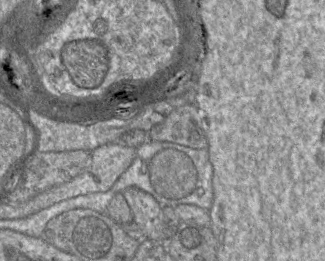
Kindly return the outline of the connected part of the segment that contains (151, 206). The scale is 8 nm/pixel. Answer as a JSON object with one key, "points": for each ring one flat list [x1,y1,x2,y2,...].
{"points":[[136,187,125,189,122,194,132,211,133,223,144,238,162,242,165,239,162,206,151,194]]}

